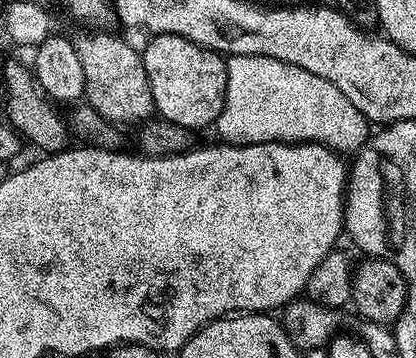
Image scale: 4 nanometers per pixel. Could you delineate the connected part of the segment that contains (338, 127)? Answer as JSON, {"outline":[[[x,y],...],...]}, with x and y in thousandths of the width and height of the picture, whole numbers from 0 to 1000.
{"outline":[[[548,159],[543,179],[548,218],[538,296],[514,352],[517,369],[529,369],[531,397],[553,405],[618,405],[651,394],[752,394],[755,402],[781,405],[820,433],[853,433],[882,399],[889,380],[885,330],[870,321],[865,304],[851,299],[851,288],[841,288],[841,277],[832,277],[832,265],[822,265],[822,254],[813,254],[813,243],[803,243],[803,232],[745,209],[745,198],[726,198],[712,182],[647,159]]]}

